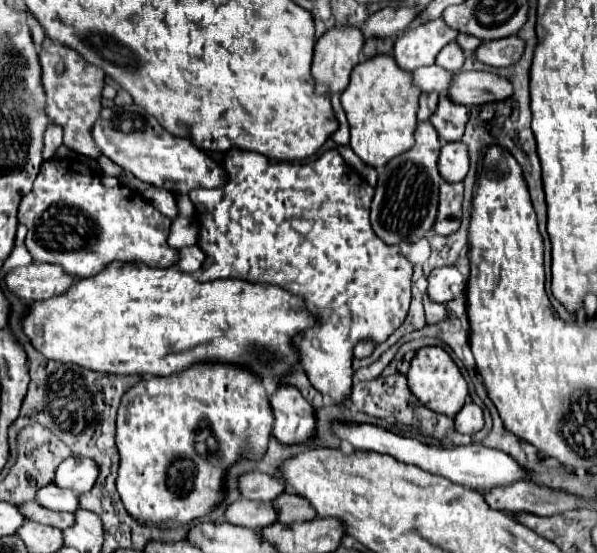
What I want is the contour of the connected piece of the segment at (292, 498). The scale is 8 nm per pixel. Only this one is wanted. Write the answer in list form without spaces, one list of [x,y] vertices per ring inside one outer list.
[[[284,491],[282,495],[278,495],[274,499],[272,505],[274,505],[274,511],[278,515],[278,521],[284,525],[296,523],[296,521],[312,521],[316,517],[310,503],[302,497],[296,497],[294,493],[286,495],[286,491]]]

